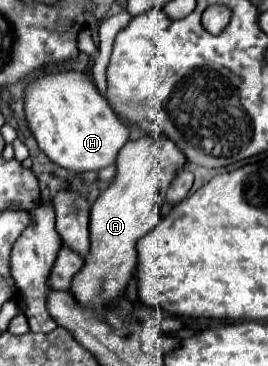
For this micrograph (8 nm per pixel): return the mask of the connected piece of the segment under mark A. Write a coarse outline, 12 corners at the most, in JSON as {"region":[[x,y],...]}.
{"region":[[169,139],[127,141],[95,199],[81,305],[125,295],[135,245],[185,165]]}

